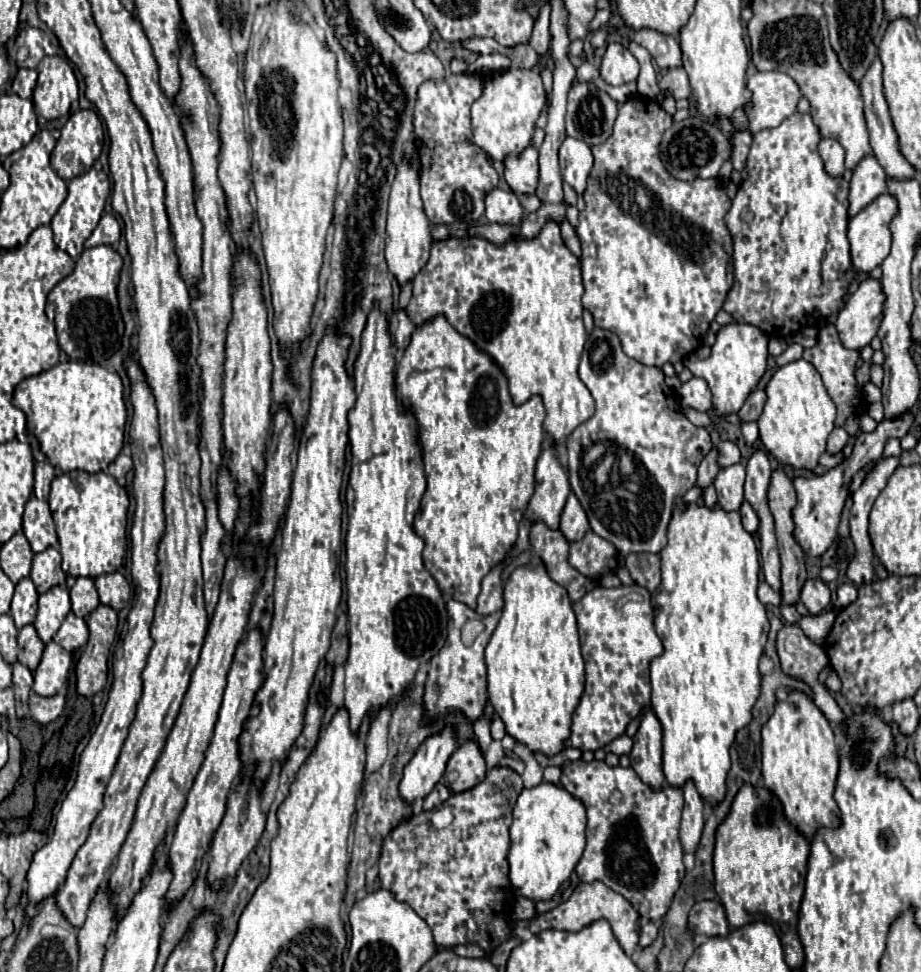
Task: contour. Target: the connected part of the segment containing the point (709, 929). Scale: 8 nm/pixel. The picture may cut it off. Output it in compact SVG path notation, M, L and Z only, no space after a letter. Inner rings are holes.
M702 900L696 902L690 910L690 930L692 934L708 934L722 936L730 932L724 906L718 900Z

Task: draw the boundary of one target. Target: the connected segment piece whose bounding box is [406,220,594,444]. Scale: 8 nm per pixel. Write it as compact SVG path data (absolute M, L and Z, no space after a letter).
M546 220L536 238L512 238L506 244L492 244L474 236L450 236L434 242L426 266L414 278L414 292L406 310L414 326L444 314L460 334L486 350L502 366L502 370L506 370L514 404L522 404L530 396L540 394L546 406L546 432L554 438L554 442L562 444L570 430L594 414L594 398L586 384L578 378L578 362L586 342L582 292L580 260L564 244L560 226L554 220Z

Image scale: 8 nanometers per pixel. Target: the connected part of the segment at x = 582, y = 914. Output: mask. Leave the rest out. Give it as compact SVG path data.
M580 882L580 884L574 888L574 892L572 892L570 898L562 900L556 908L552 908L552 910L548 910L548 912L536 914L536 916L530 920L528 928L530 928L530 932L534 932L534 934L538 934L538 932L542 932L542 930L548 930L548 928L576 932L576 930L588 926L590 922L594 922L594 920L598 920L598 918L606 918L606 920L610 922L616 940L620 942L620 946L624 948L624 952L630 956L630 954L634 952L634 946L638 944L640 916L638 916L638 912L632 908L632 904L630 904L626 898L622 898L618 892L610 890L610 888L608 888L606 884L602 884L602 882L590 882L590 884Z

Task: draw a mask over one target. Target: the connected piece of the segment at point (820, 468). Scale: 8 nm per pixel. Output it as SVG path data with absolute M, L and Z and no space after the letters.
M824 452L824 454L820 456L816 468L812 470L812 474L824 474L824 472L828 472L830 468L838 466L840 462L842 462L842 454L828 454L828 452Z

